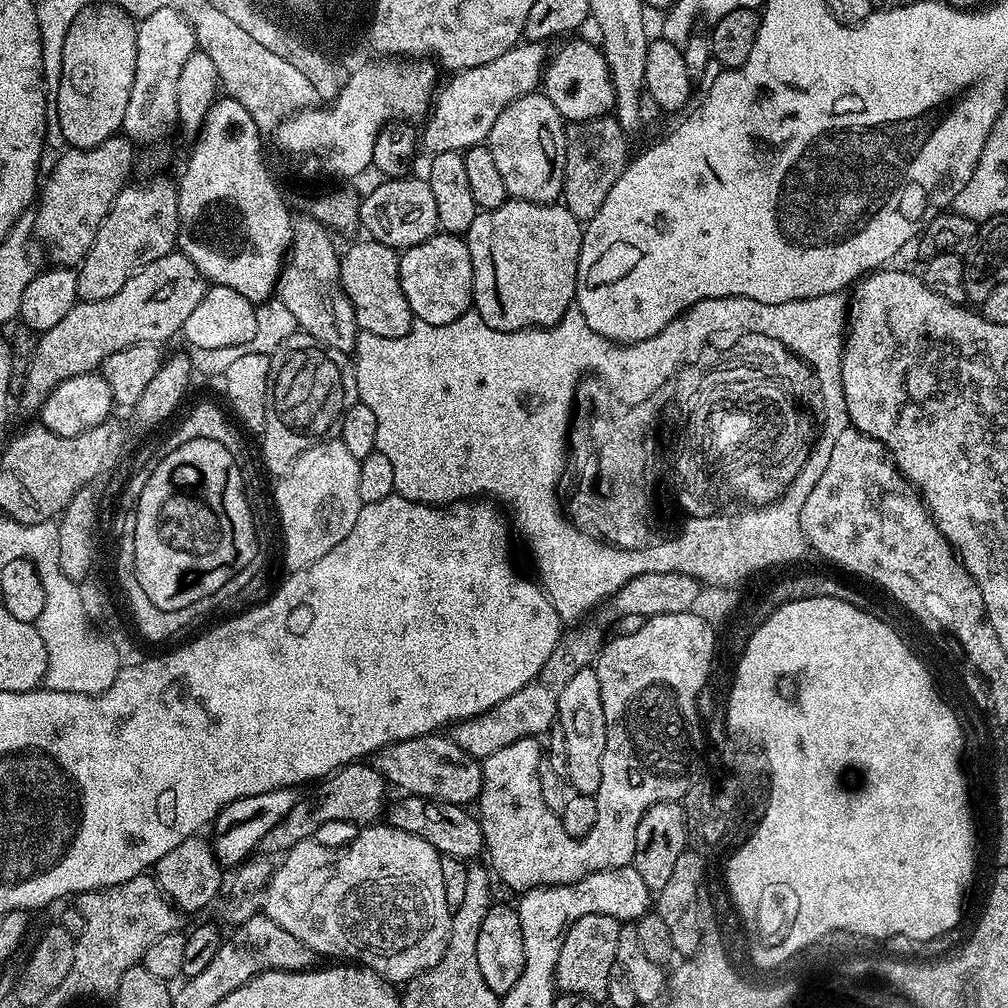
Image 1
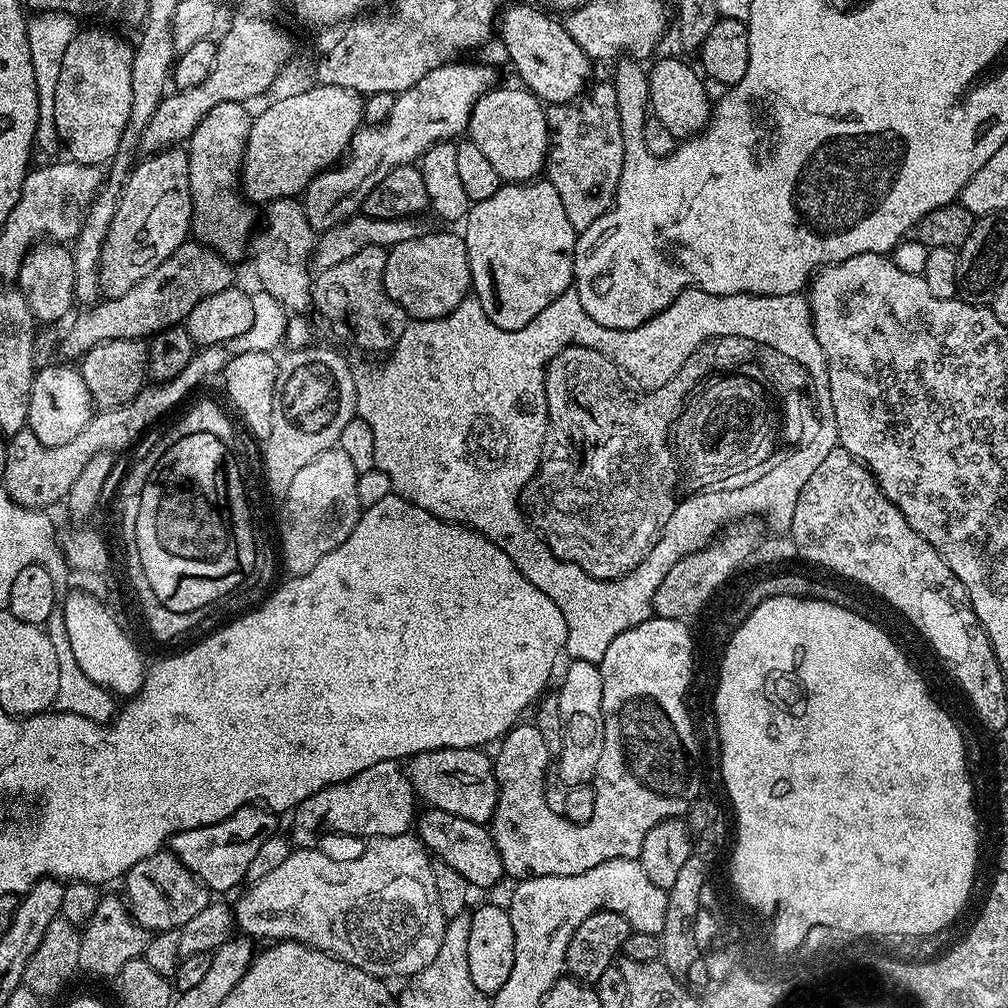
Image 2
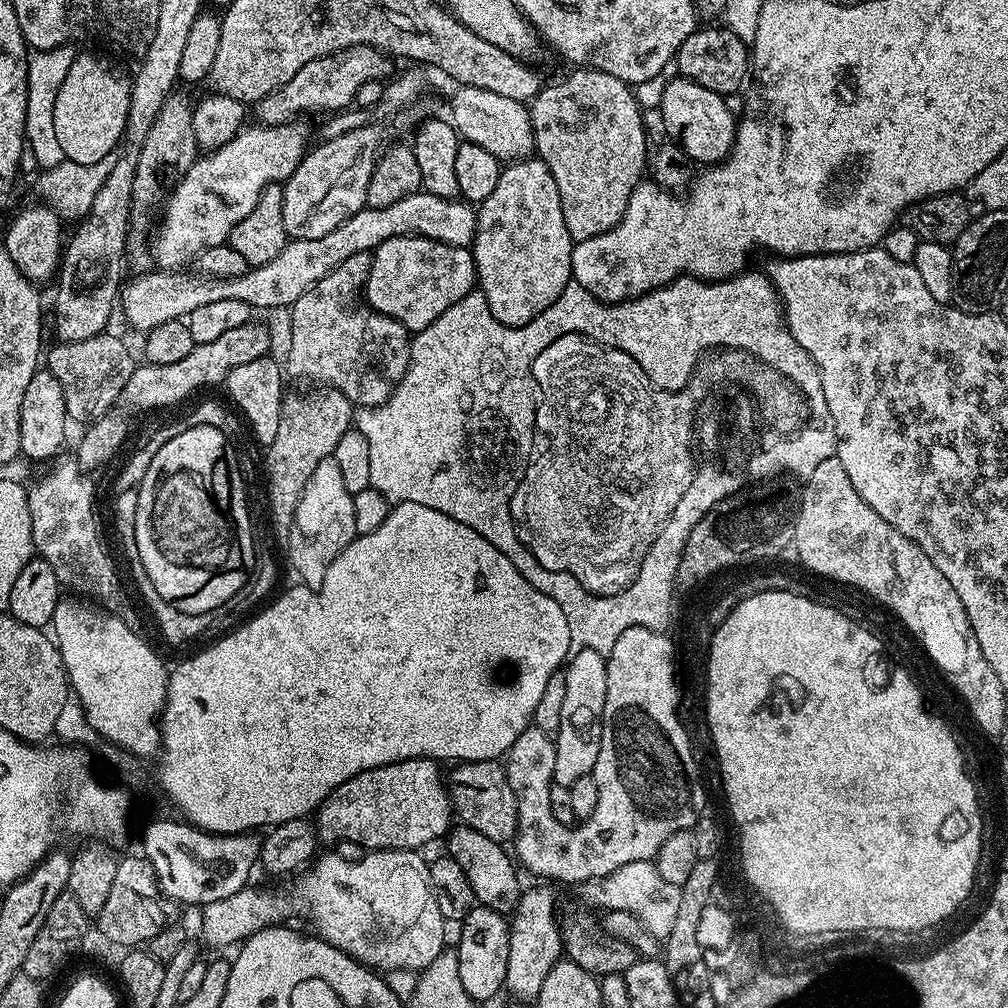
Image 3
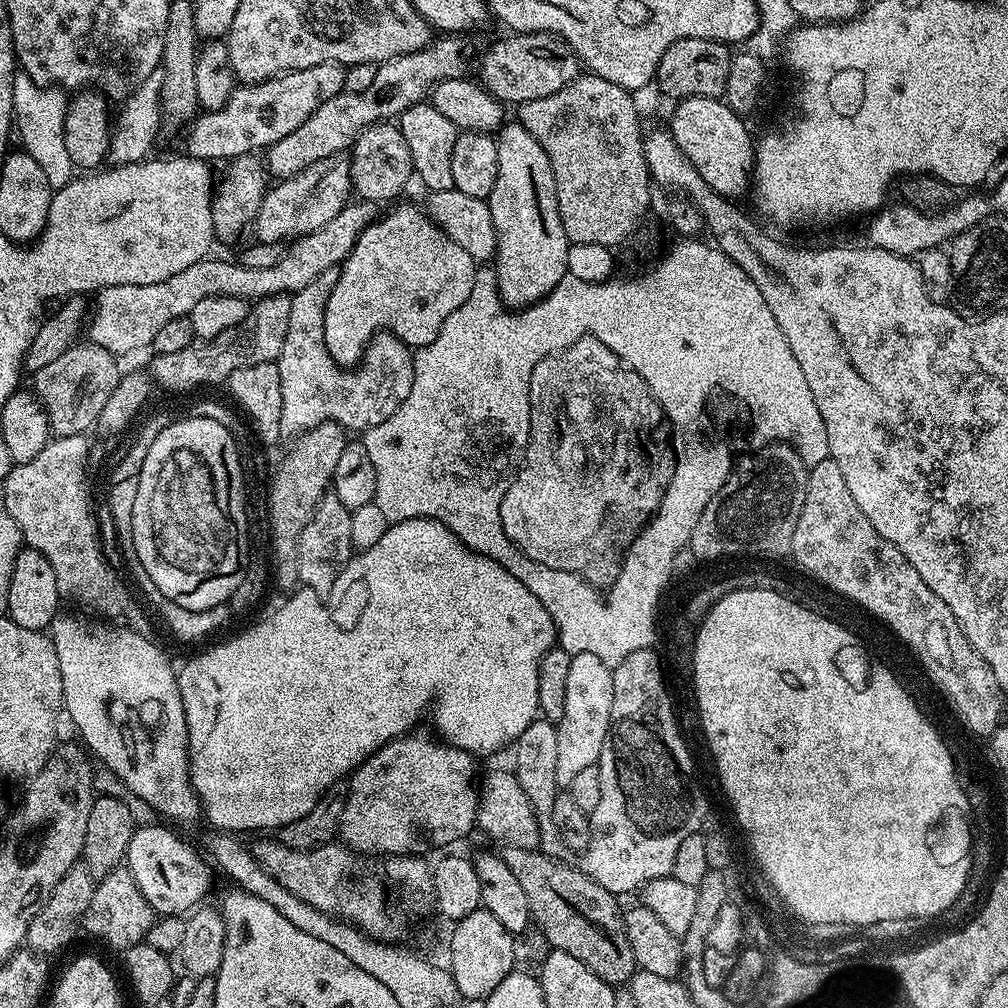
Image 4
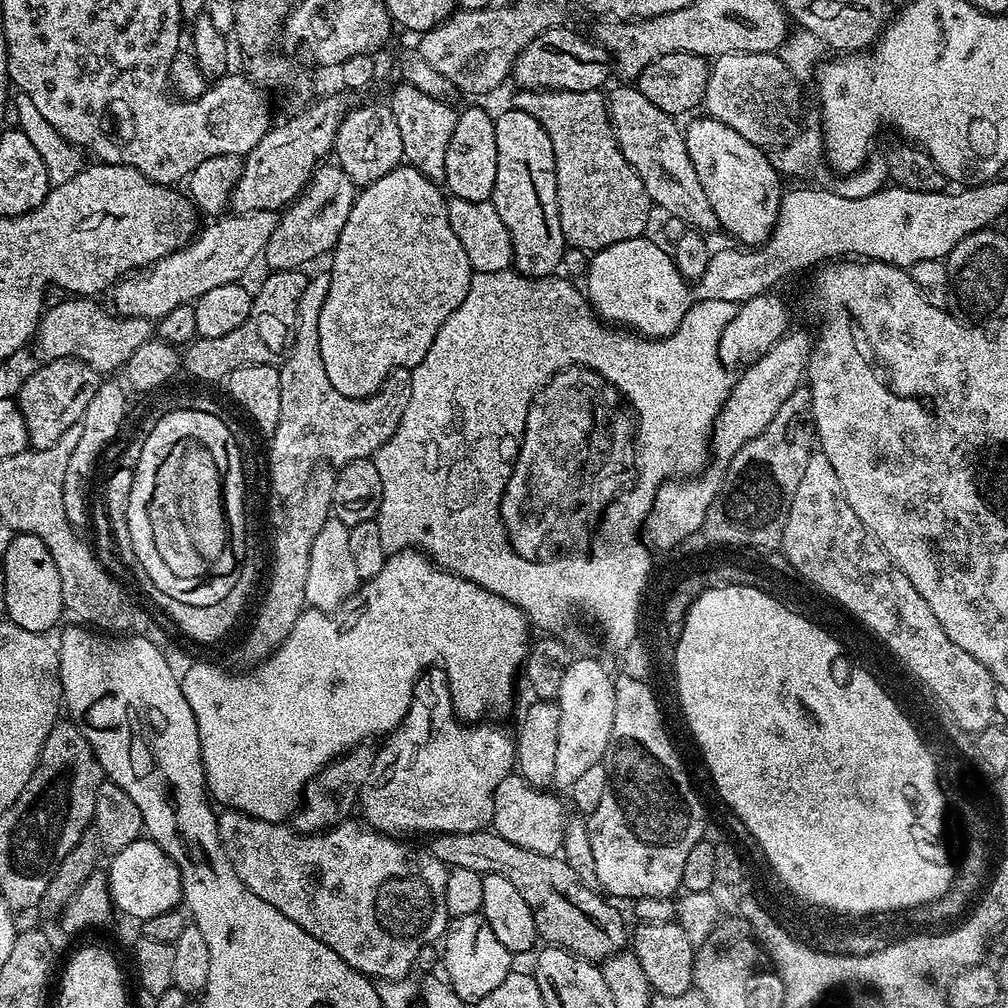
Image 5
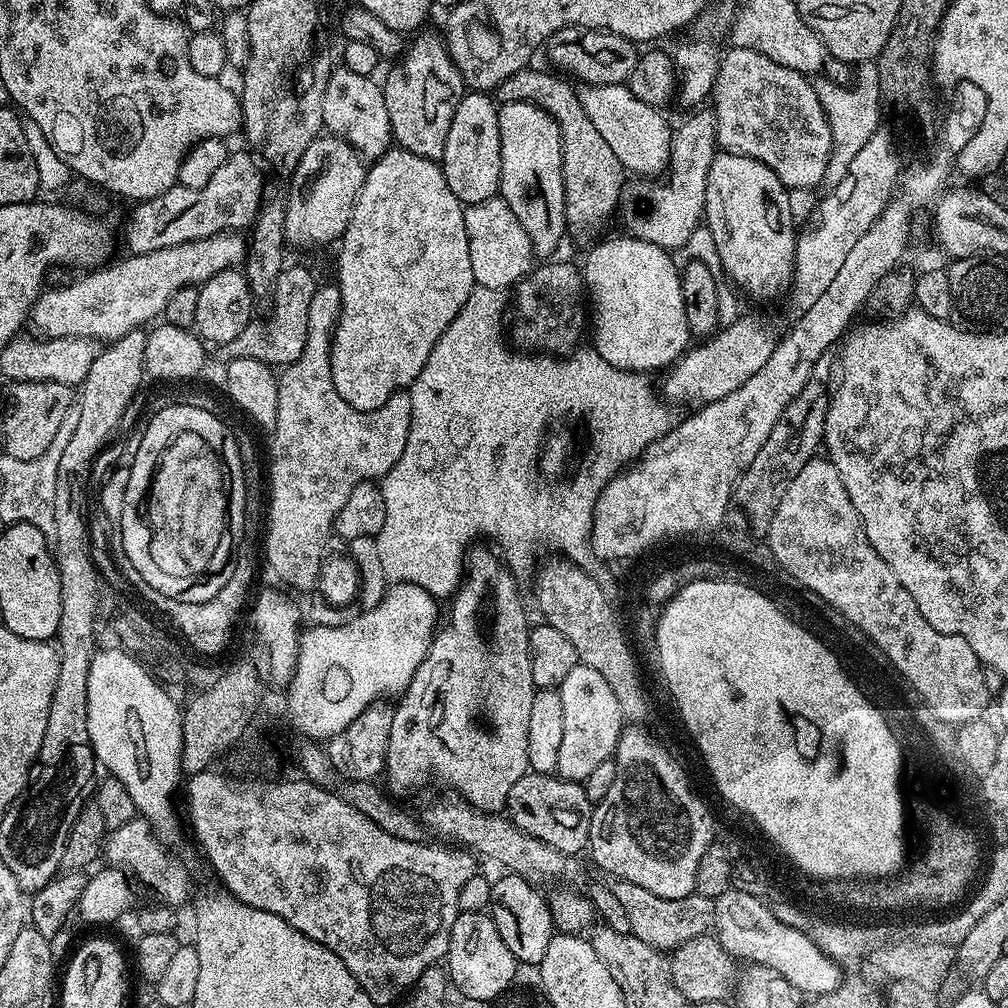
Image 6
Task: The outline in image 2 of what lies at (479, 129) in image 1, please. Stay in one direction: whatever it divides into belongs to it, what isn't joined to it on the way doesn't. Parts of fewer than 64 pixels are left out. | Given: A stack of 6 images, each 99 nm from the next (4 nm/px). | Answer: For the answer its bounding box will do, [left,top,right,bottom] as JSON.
[302,62,497,230]

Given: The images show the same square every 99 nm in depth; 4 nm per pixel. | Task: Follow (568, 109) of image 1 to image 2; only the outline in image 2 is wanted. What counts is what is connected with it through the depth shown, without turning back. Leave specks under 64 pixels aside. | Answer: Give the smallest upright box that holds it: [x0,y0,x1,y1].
[498,3,593,105]

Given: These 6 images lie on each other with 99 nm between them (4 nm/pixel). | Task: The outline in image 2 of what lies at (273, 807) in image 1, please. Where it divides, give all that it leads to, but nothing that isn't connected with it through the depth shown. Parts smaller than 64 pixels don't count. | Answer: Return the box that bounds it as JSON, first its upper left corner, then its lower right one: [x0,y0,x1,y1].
[170,804,277,893]

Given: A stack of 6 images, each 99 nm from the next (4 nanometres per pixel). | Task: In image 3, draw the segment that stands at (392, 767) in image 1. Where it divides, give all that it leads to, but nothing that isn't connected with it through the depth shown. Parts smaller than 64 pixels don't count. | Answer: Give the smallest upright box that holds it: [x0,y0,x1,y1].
[446,760,518,845]

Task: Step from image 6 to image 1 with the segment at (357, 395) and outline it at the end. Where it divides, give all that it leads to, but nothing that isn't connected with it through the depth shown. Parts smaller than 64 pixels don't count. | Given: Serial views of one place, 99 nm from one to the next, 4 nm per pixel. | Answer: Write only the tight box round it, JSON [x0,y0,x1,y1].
[399,231,473,326]

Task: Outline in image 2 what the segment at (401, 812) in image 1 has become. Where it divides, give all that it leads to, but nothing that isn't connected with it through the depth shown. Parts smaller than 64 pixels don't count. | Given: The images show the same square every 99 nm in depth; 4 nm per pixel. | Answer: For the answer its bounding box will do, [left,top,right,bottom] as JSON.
[414,807,505,889]

